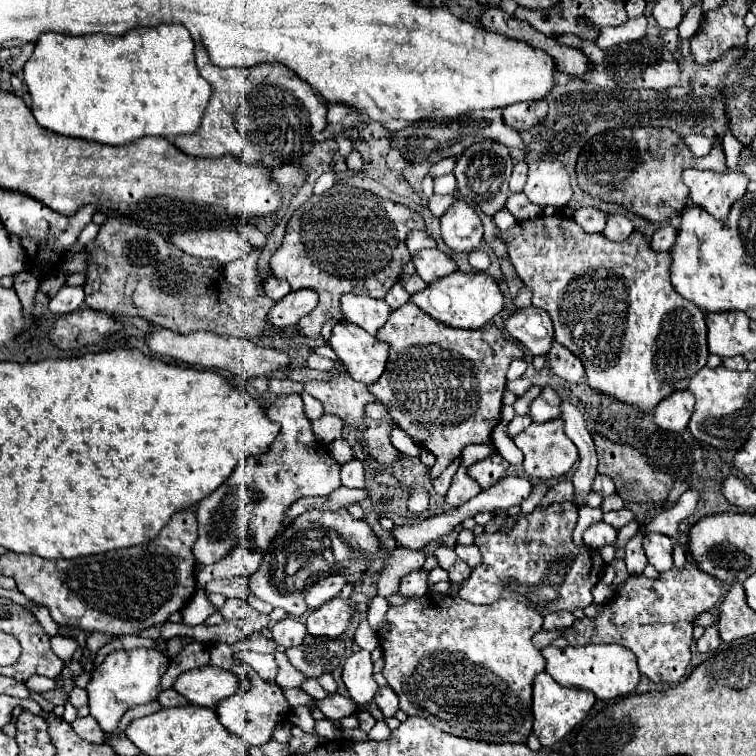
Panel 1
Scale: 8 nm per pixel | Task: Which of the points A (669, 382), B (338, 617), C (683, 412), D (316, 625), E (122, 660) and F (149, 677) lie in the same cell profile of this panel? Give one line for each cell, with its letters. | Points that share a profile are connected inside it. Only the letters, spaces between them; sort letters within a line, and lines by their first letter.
A
B D
C
E F

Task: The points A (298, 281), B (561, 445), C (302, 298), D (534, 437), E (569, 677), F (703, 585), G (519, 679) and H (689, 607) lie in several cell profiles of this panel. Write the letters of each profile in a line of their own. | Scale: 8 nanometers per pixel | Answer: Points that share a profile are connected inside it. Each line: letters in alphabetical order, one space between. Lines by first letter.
A
B D
C
E
F H
G

